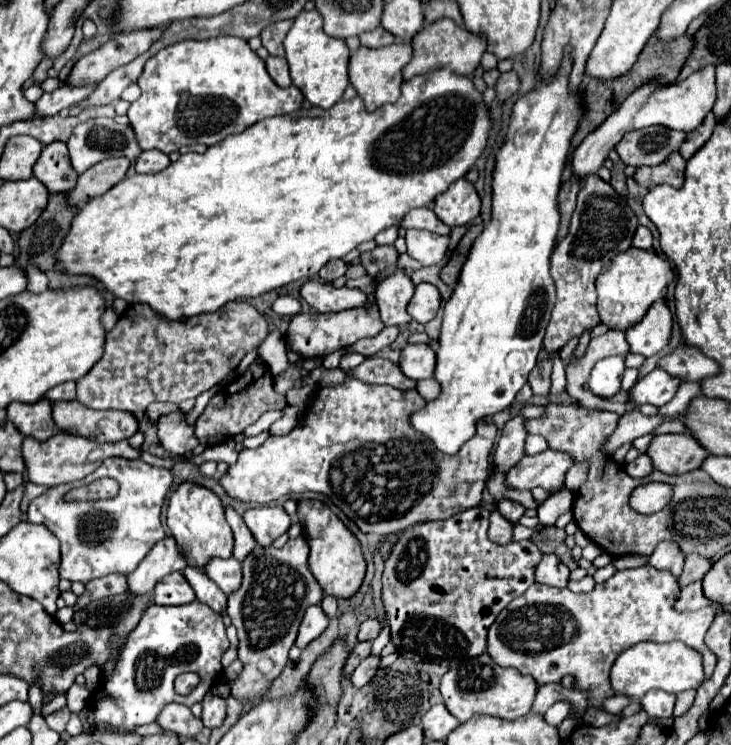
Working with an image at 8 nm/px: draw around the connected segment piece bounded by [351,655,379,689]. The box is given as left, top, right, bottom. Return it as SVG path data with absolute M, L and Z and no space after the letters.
M371 655L371 657L365 659L365 661L361 661L361 663L357 665L357 669L351 673L351 683L353 683L357 689L363 687L363 685L367 685L367 683L373 679L377 667L379 667L379 657L375 657L375 655Z

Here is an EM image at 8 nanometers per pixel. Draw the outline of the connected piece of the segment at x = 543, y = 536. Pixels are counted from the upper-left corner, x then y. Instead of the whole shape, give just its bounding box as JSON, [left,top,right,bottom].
[531,527,575,569]

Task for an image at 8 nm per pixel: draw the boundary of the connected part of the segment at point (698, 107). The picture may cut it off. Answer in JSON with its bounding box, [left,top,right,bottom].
[571,65,715,179]

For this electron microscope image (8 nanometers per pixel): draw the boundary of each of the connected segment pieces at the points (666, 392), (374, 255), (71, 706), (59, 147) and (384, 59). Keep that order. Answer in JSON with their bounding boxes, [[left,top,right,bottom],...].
[[629,369,681,405],[359,245,399,277],[67,685,91,713],[33,141,77,193],[349,43,413,111]]

